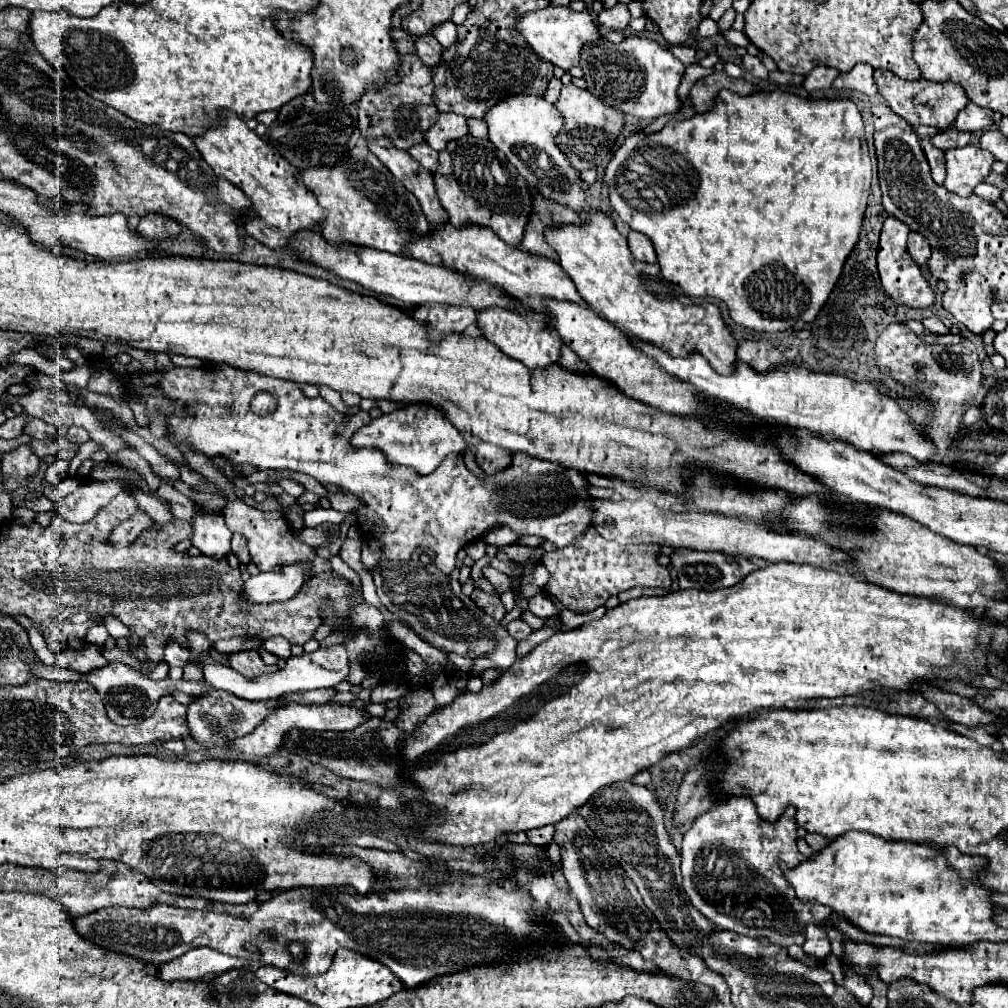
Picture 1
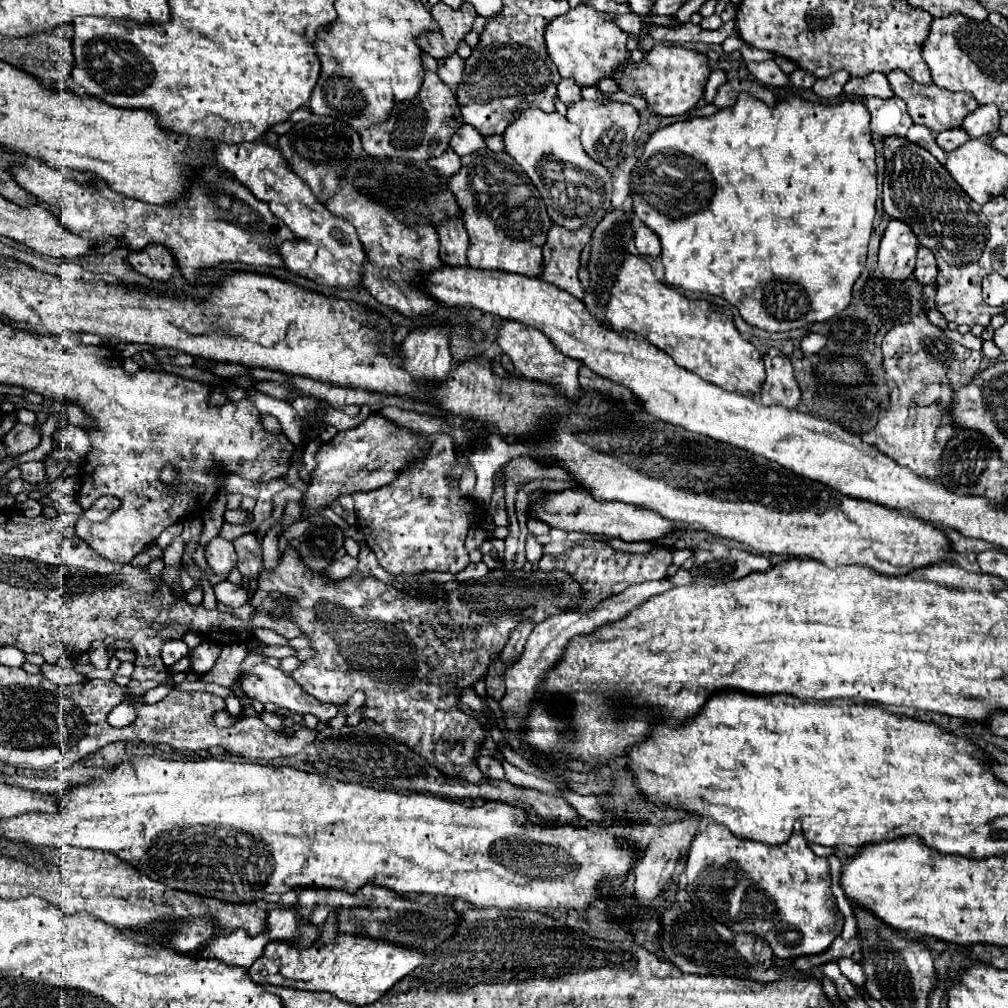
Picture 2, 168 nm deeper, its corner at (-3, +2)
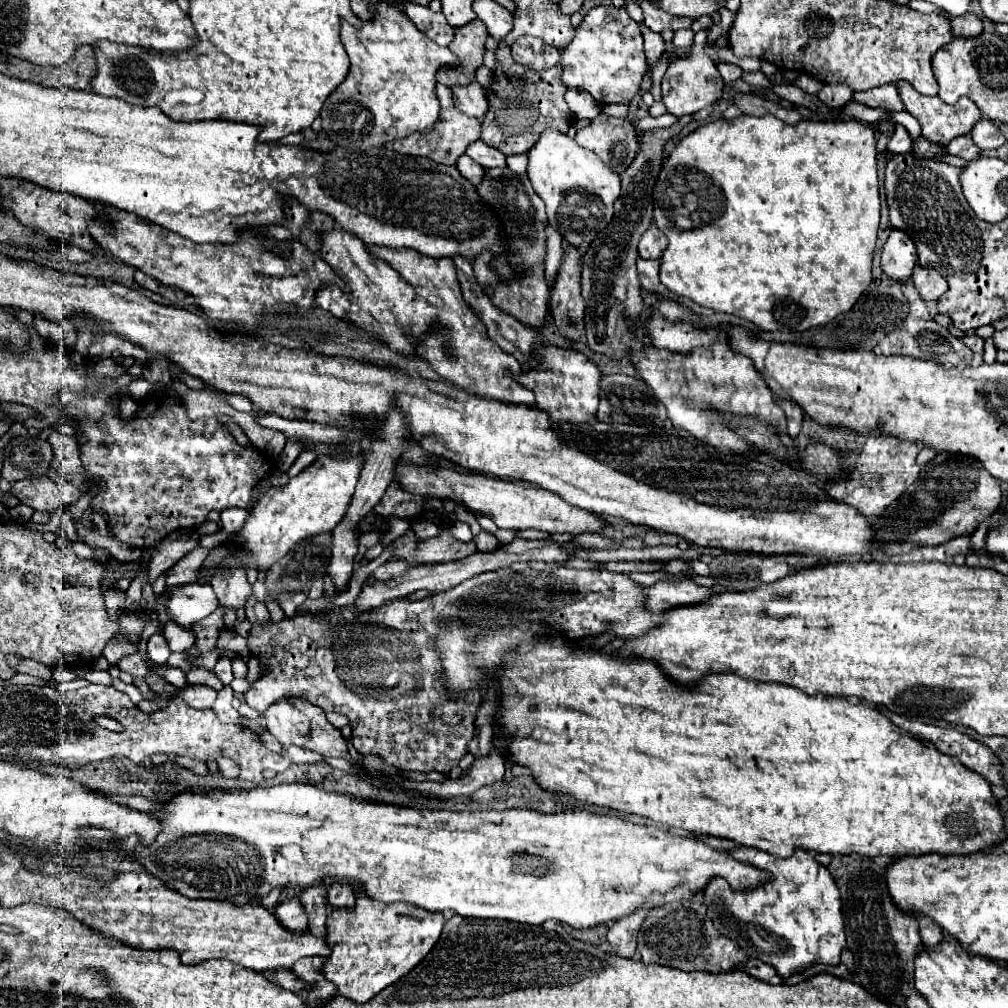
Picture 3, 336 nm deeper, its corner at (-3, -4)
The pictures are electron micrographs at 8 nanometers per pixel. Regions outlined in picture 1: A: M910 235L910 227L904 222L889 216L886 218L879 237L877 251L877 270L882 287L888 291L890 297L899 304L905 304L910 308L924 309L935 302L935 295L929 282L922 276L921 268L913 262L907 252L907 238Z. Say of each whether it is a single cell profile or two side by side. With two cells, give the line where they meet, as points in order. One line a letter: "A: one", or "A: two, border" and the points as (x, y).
A: one

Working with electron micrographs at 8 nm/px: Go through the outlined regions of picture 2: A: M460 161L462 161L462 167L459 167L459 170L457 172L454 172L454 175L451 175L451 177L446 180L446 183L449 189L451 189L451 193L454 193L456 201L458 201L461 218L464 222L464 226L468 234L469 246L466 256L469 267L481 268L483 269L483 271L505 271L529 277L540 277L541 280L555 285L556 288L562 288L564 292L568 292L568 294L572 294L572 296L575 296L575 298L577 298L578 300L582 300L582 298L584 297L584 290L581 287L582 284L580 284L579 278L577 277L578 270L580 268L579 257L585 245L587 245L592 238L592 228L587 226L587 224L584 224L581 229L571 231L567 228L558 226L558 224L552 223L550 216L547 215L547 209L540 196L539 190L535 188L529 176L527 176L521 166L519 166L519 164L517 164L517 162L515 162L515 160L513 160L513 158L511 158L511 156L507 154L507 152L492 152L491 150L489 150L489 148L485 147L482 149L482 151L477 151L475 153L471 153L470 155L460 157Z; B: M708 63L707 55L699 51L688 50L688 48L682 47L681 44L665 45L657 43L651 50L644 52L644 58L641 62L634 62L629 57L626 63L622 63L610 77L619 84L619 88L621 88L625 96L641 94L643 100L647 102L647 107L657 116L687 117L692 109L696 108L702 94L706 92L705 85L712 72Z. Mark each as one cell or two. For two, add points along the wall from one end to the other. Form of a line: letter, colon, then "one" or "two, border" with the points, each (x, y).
A: two, border (552, 223), (546, 231), (545, 243), (541, 247), (540, 276)
B: one

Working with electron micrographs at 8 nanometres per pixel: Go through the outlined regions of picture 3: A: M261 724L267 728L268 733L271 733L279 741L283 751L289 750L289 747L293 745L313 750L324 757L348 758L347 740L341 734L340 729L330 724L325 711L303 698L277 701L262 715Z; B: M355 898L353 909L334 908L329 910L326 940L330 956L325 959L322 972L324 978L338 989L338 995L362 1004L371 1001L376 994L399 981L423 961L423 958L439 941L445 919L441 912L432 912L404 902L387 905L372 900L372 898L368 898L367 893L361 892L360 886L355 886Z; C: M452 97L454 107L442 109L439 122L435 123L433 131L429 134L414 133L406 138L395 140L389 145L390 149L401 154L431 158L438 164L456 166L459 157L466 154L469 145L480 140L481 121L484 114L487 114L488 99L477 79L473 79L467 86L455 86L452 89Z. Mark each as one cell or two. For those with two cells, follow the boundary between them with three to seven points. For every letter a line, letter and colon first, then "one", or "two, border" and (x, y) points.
A: one
B: one
C: two, border (454, 107), (469, 116), (476, 117), (480, 121)

